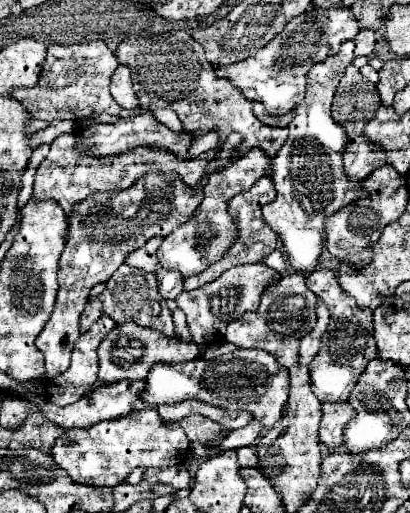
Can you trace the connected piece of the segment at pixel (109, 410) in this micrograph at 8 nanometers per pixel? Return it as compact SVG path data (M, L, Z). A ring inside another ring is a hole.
M118 381L112 385L102 385L100 389L92 391L90 395L82 397L78 403L70 405L70 407L54 407L54 403L44 403L44 405L36 405L50 421L54 421L58 427L64 429L72 429L72 427L90 427L98 421L106 421L106 419L118 419L126 413L132 411L134 401L138 399L138 395L144 391L146 381Z

